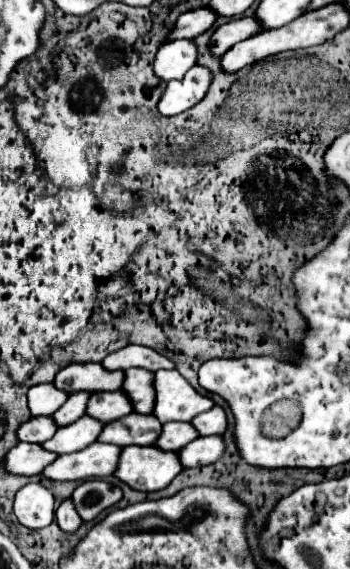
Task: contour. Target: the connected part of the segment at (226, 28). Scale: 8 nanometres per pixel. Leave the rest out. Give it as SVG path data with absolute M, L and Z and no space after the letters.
M240 17L240 19L232 19L224 25L220 25L214 33L212 33L212 55L214 57L222 57L232 45L236 45L238 41L244 41L252 35L256 35L260 29L258 29L258 23L252 21L252 17Z

